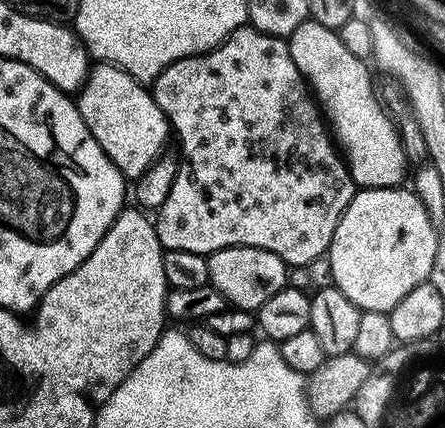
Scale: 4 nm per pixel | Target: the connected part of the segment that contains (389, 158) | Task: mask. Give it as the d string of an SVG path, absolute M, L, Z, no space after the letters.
M313 21L300 25L288 40L292 61L296 61L332 128L355 188L368 191L401 188L406 179L406 151L402 148L402 139L374 92L369 69L342 37L339 32Z

